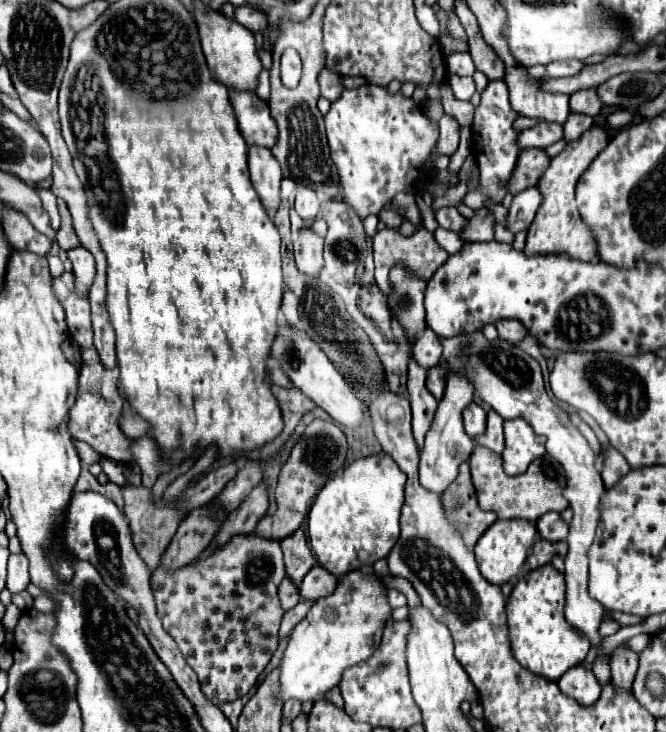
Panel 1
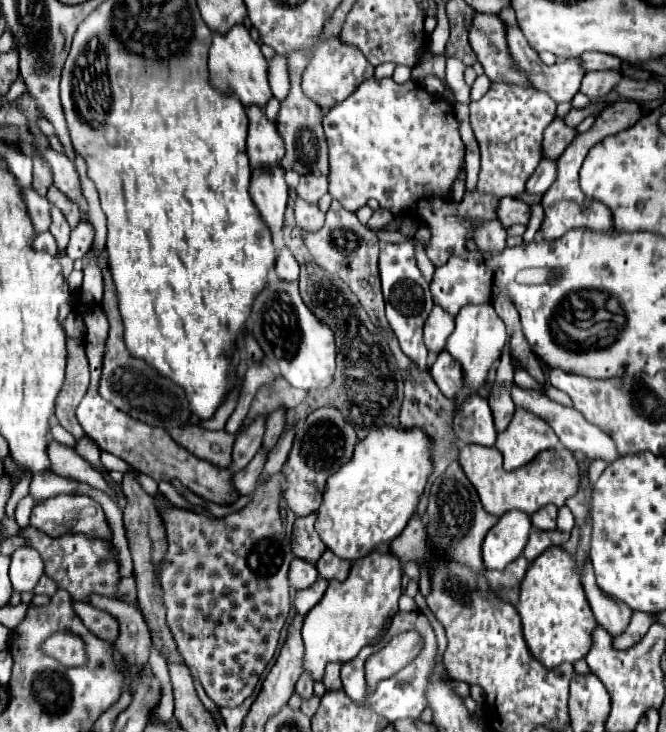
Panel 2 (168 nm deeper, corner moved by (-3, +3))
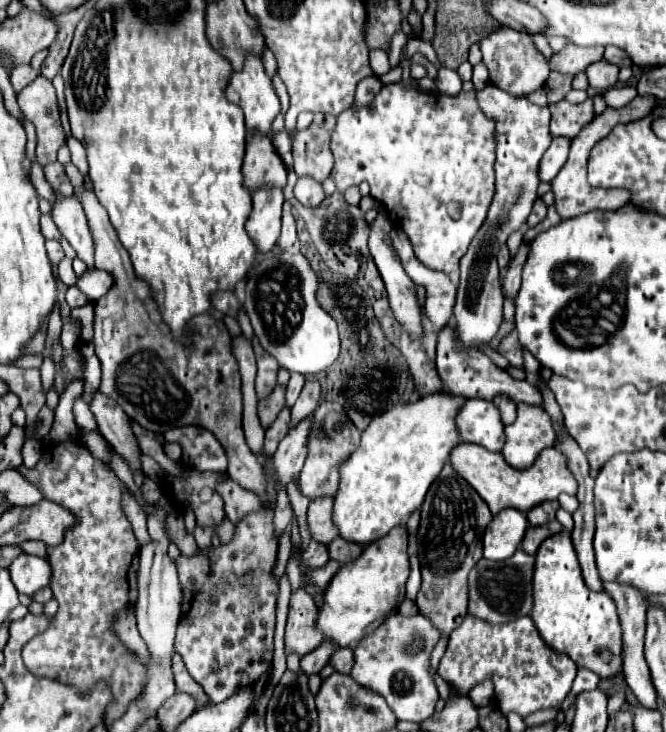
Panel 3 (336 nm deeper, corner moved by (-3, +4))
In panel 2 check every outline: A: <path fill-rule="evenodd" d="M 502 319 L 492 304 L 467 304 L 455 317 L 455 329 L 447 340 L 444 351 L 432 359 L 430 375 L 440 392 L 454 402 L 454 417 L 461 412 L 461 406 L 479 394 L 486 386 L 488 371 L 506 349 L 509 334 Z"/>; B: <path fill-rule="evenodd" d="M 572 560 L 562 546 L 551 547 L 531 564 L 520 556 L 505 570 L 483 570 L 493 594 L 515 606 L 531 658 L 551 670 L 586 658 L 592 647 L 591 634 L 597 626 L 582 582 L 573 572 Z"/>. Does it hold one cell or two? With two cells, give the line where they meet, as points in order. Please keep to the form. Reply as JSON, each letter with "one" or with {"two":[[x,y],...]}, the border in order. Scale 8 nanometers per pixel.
{"A":{"two":[[445,350],[457,361],[462,374],[462,383],[454,393],[453,399]]},"B":{"two":[[529,564],[520,583],[515,605]]}}

